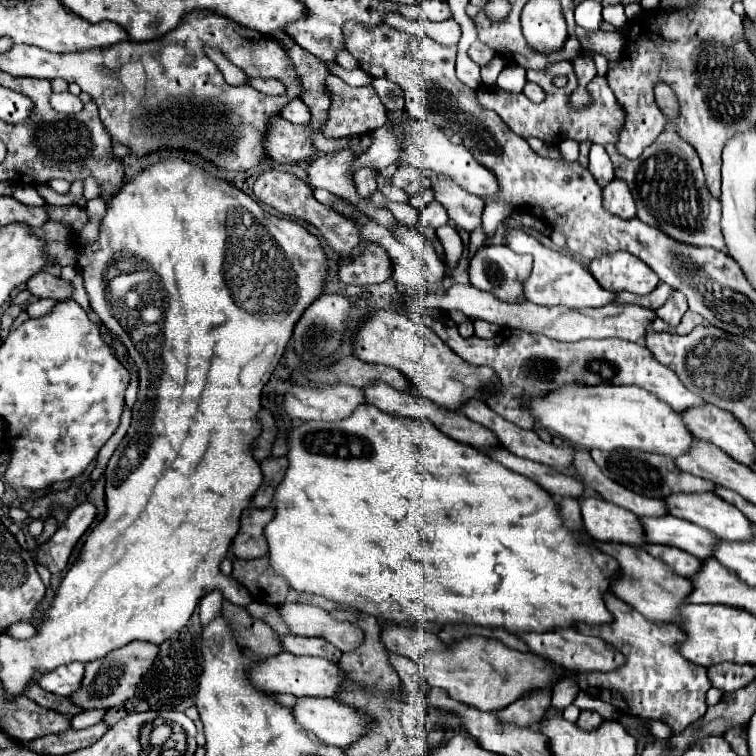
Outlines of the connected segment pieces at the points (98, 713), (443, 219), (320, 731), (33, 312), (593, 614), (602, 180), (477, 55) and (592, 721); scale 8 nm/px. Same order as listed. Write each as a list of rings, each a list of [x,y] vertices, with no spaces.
[[[87,710],[87,712],[79,714],[79,716],[73,716],[71,718],[71,728],[85,730],[85,728],[97,724],[99,720],[103,720],[103,714],[105,714],[105,710]]]
[[[431,202],[423,212],[421,212],[421,222],[425,226],[431,226],[431,228],[437,228],[437,226],[443,226],[449,222],[449,212],[439,204],[439,202]]]
[[[299,698],[297,704],[291,708],[291,712],[297,726],[301,726],[307,732],[313,732],[327,746],[347,746],[349,742],[365,734],[367,724],[369,724],[369,720],[363,718],[357,710],[343,706],[341,702],[333,698]]]
[[[37,300],[27,306],[27,312],[31,318],[39,318],[39,316],[47,314],[53,308],[53,304],[55,304],[55,300]]]
[[[361,404],[359,410],[355,410],[349,418],[337,420],[337,422],[303,422],[301,426],[293,428],[287,436],[289,444],[289,468],[283,476],[283,480],[277,484],[273,492],[273,520],[265,526],[263,534],[269,546],[267,558],[275,574],[283,576],[289,586],[293,586],[299,592],[325,596],[339,604],[349,604],[359,612],[393,620],[399,624],[405,622],[467,622],[467,624],[479,624],[479,626],[491,626],[491,628],[505,628],[511,634],[519,632],[547,632],[555,628],[567,628],[575,622],[587,622],[587,624],[605,624],[611,622],[611,612],[603,604],[603,594],[609,588],[609,578],[617,572],[617,562],[593,550],[591,546],[583,544],[583,538],[575,536],[561,520],[555,500],[547,490],[543,490],[539,484],[531,482],[529,478],[523,478],[521,474],[515,474],[507,470],[505,466],[499,466],[497,462],[491,462],[487,454],[473,448],[471,444],[457,442],[443,432],[435,430],[429,422],[419,420],[407,420],[383,414],[381,410],[375,410],[369,404]]]
[[[593,144],[593,146],[591,146],[589,172],[595,176],[595,180],[599,182],[599,186],[607,186],[607,182],[615,178],[615,176],[613,176],[611,160],[609,160],[607,152],[603,150],[603,146],[599,146],[599,144]]]
[[[473,42],[471,44],[471,48],[469,48],[469,58],[475,62],[475,64],[479,64],[479,66],[485,66],[491,58],[495,56],[495,50],[491,50],[489,46],[485,46],[483,42]]]
[[[583,710],[581,716],[579,716],[579,720],[577,720],[577,724],[581,728],[597,728],[601,722],[603,722],[601,714],[599,712],[591,712],[591,710]]]

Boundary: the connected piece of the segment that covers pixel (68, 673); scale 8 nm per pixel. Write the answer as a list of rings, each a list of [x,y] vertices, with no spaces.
[[[81,662],[63,664],[51,672],[37,672],[35,674],[35,682],[43,690],[53,692],[57,696],[69,696],[71,692],[75,692],[75,688],[79,688],[81,678],[83,678],[83,664]]]

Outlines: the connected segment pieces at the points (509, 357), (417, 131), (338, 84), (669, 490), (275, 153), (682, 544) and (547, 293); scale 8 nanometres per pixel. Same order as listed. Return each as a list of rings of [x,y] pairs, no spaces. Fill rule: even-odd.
[[[439,312],[439,320],[431,320],[435,326],[433,330],[439,334],[439,338],[465,362],[475,366],[489,366],[495,370],[499,380],[503,382],[501,388],[483,392],[483,402],[501,414],[505,420],[531,430],[535,426],[529,412],[523,408],[519,396],[521,394],[537,394],[553,390],[555,386],[561,386],[565,382],[583,382],[587,386],[593,384],[619,384],[619,386],[639,386],[647,392],[655,394],[663,402],[667,402],[673,410],[687,410],[693,406],[705,404],[701,398],[691,394],[683,382],[677,378],[677,374],[655,362],[649,354],[649,350],[641,344],[627,342],[621,338],[603,338],[603,340],[579,340],[579,342],[559,342],[541,334],[529,334],[519,330],[507,330],[503,328],[501,334],[497,334],[491,340],[481,340],[477,336],[463,338],[457,332],[457,324],[447,312]]]
[[[413,118],[407,120],[407,126],[405,126],[405,146],[403,146],[401,162],[403,164],[411,164],[411,166],[415,166],[419,170],[429,168],[433,172],[445,172],[455,182],[459,182],[463,188],[467,188],[471,194],[475,194],[475,196],[479,196],[483,200],[499,192],[497,176],[489,168],[479,164],[467,146],[453,144],[449,140],[449,136],[445,136],[445,132],[441,132],[439,128],[435,128],[435,124],[427,122],[427,120],[425,122],[413,120]]]
[[[329,74],[327,88],[331,90],[331,108],[327,112],[327,122],[323,124],[325,138],[347,138],[347,136],[371,134],[373,130],[377,130],[379,126],[383,126],[387,122],[387,108],[379,100],[373,86],[351,88],[341,78]]]
[[[591,450],[591,458],[599,464],[603,474],[607,474],[607,478],[613,478],[617,484],[633,490],[635,494],[643,494],[651,498],[663,498],[675,492],[709,492],[715,488],[715,484],[709,480],[681,472],[675,466],[673,458],[667,458],[661,454],[651,454],[641,450],[613,450],[613,452]]]
[[[281,116],[269,118],[271,128],[267,136],[263,136],[263,146],[271,160],[297,164],[315,156],[315,148],[309,142],[309,130],[305,126],[297,126],[287,122]]]
[[[671,514],[657,518],[641,518],[645,540],[651,544],[669,544],[695,554],[699,560],[711,556],[711,542],[715,542],[715,534],[695,526],[687,520],[675,518]]]
[[[505,226],[507,234],[505,234],[505,244],[517,252],[517,254],[531,254],[533,256],[533,268],[529,278],[523,282],[523,294],[529,302],[533,304],[541,304],[541,306],[569,306],[569,308],[599,308],[605,304],[611,304],[615,298],[615,292],[609,292],[605,288],[599,286],[599,282],[591,276],[591,272],[587,268],[583,268],[583,264],[575,262],[571,256],[559,252],[559,250],[551,250],[545,248],[537,238],[533,238],[531,234],[513,228],[513,226]]]

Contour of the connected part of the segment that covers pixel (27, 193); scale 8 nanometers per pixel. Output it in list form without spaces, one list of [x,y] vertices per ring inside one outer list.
[[[17,186],[17,190],[13,192],[13,198],[23,204],[29,204],[29,206],[43,206],[45,204],[45,200],[37,194],[35,186]]]

